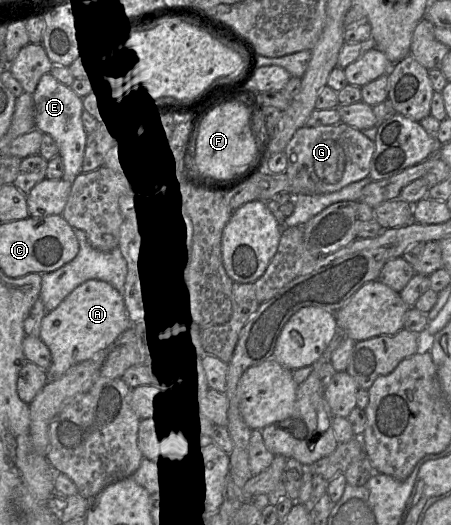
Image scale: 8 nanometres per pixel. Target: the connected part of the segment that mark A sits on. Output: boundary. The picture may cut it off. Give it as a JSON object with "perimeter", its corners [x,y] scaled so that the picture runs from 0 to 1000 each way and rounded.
{"perimeter":[[[193,533],[164,550],[118,592],[93,610],[86,644],[111,667],[115,690],[100,705],[109,724],[126,722],[160,697],[202,684],[224,667],[242,667],[262,642],[290,619],[271,560],[224,533]]]}

